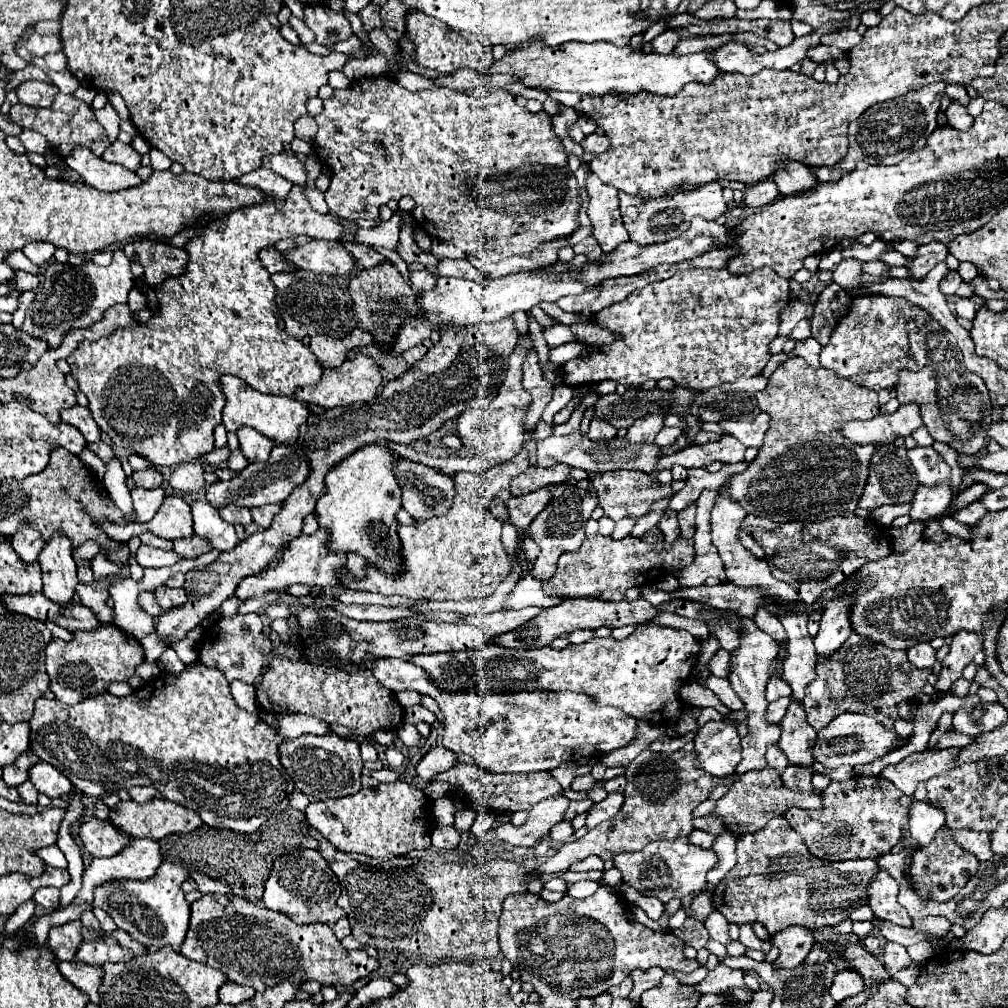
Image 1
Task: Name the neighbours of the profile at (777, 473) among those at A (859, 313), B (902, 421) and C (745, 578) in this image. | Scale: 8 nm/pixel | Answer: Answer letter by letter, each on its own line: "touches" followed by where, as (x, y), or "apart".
A: touches (847, 379)
B: touches (852, 441)
C: touches (734, 502)

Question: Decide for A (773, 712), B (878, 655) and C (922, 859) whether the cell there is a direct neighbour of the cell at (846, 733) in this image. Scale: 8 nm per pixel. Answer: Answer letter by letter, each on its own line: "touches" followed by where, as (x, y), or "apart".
A: apart
B: touches (852, 712)
C: apart

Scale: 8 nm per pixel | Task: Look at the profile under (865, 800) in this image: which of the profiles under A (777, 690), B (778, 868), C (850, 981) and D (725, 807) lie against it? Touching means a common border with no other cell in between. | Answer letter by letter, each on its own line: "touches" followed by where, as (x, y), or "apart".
A: apart
B: touches (815, 854)
C: apart
D: touches (806, 808)

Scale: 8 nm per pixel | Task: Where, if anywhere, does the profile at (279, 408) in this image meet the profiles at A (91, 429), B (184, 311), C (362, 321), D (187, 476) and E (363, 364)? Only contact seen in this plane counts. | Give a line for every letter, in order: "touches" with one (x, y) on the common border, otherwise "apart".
A: apart
B: touches (249, 385)
C: apart
D: apart
E: touches (300, 400)

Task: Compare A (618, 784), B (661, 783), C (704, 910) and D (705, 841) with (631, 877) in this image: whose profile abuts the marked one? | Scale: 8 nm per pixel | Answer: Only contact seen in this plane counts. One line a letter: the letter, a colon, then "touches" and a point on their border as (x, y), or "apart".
A: apart
B: touches (648, 843)
C: touches (703, 891)
D: touches (696, 844)

